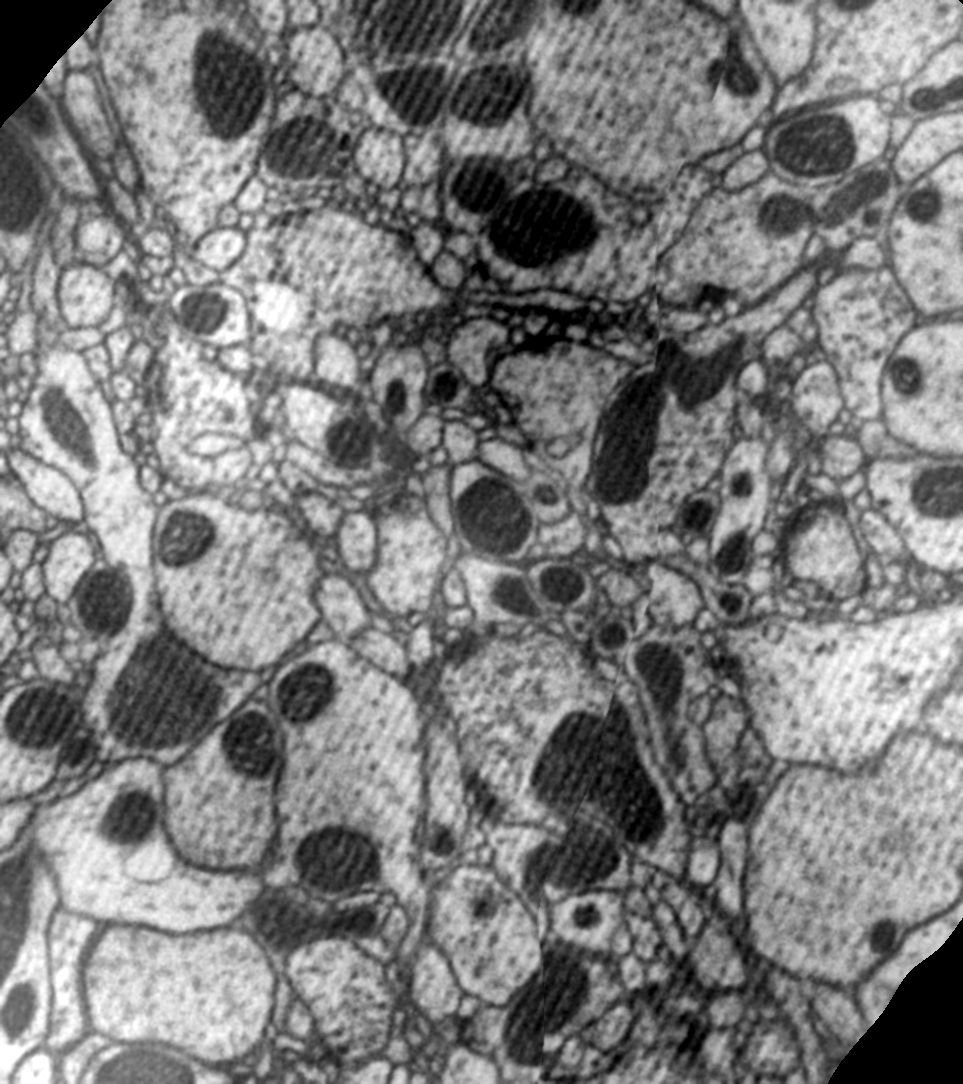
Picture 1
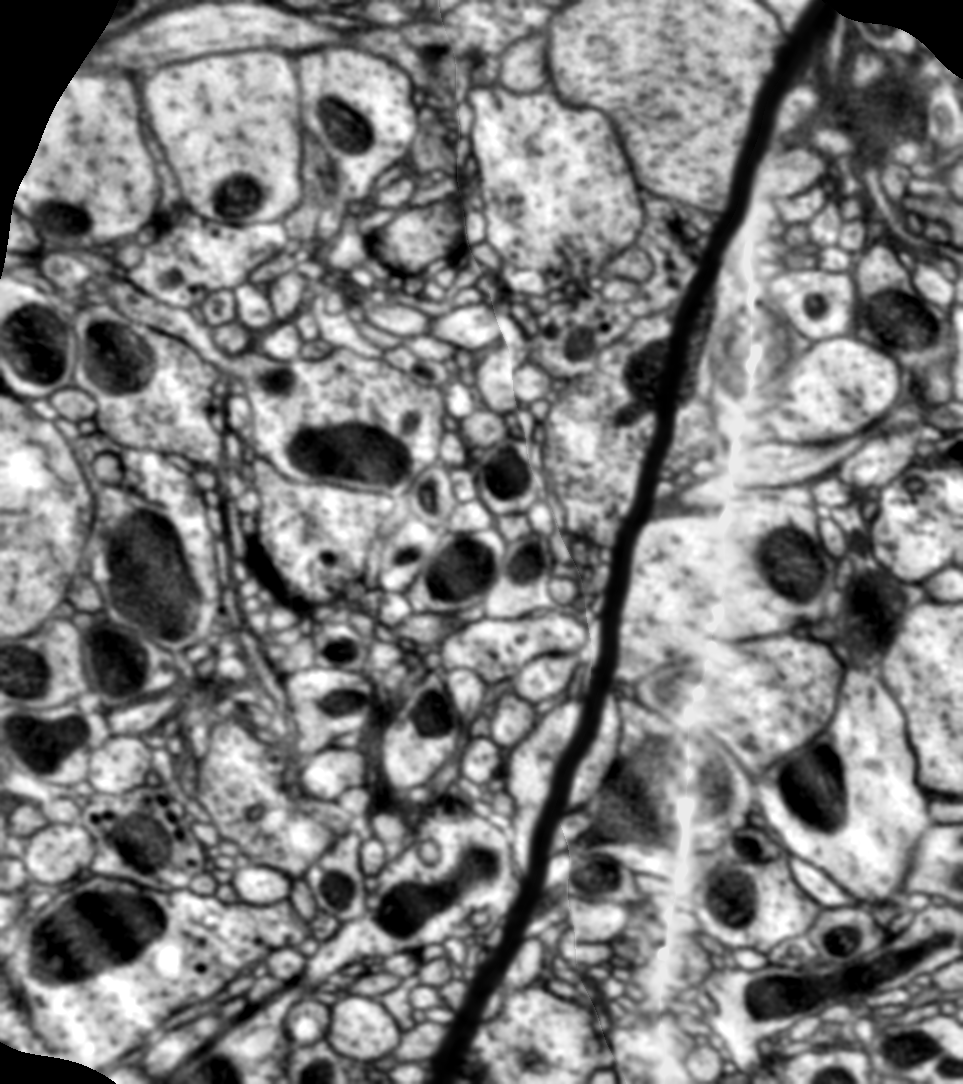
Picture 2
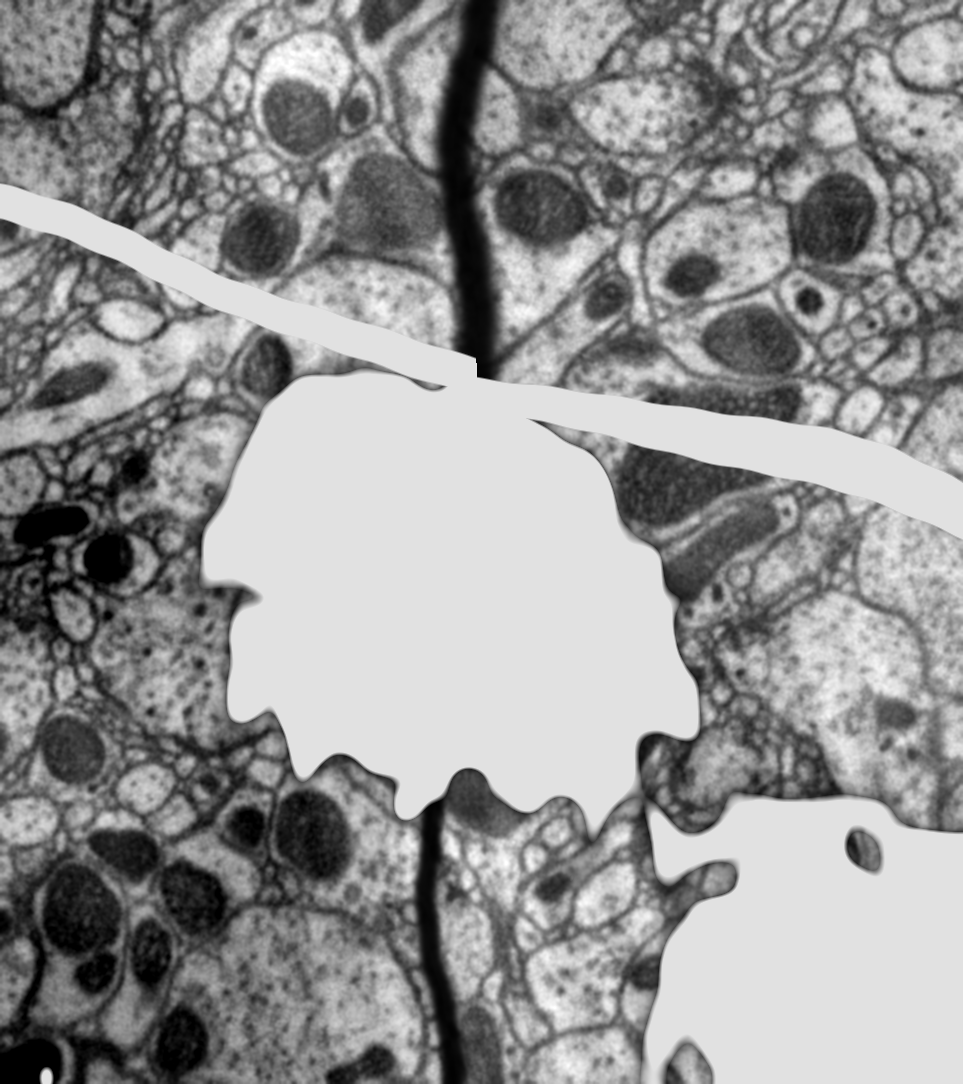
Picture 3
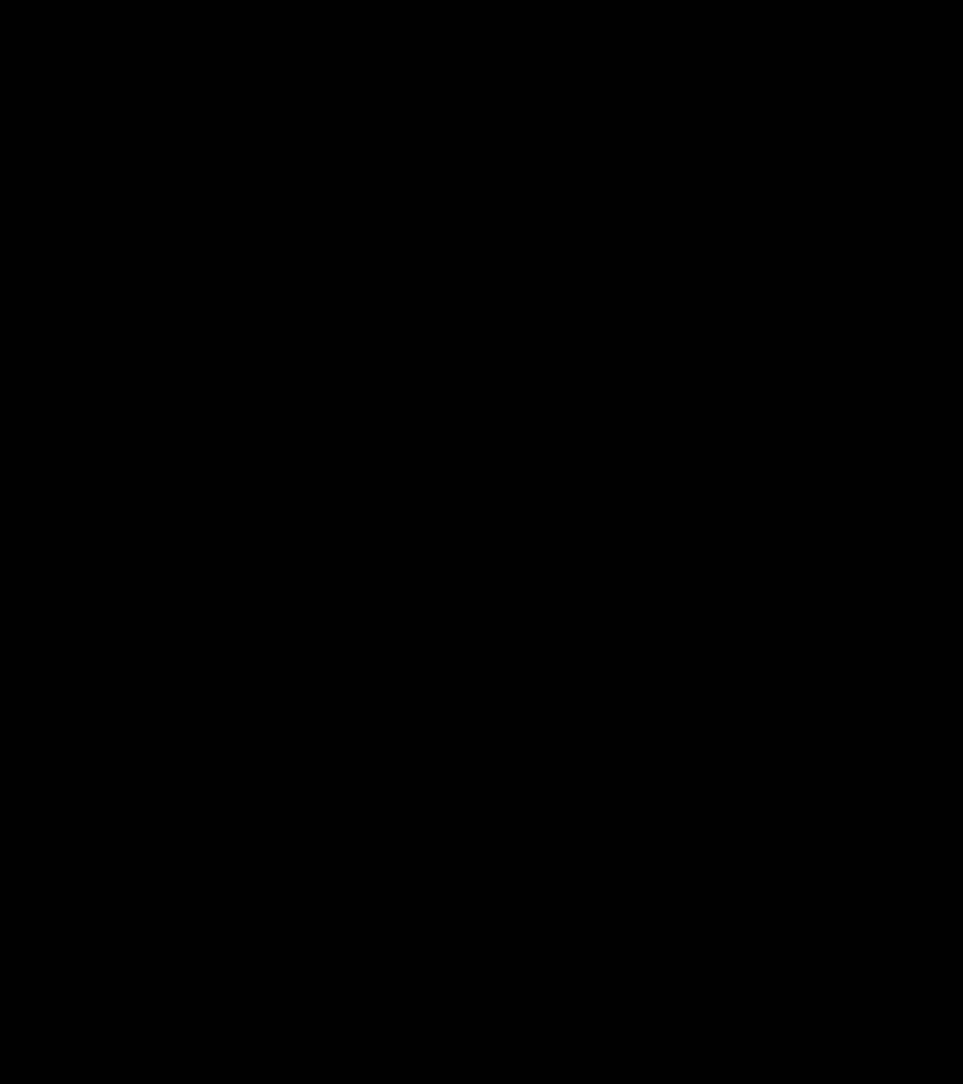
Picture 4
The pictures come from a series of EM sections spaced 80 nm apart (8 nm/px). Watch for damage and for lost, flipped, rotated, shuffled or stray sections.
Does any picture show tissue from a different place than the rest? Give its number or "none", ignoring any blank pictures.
none

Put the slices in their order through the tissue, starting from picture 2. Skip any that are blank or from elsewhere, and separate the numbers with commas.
2, 1, 3

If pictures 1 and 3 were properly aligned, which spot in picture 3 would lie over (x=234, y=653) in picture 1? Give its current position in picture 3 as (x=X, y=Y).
(x=414, y=292)

